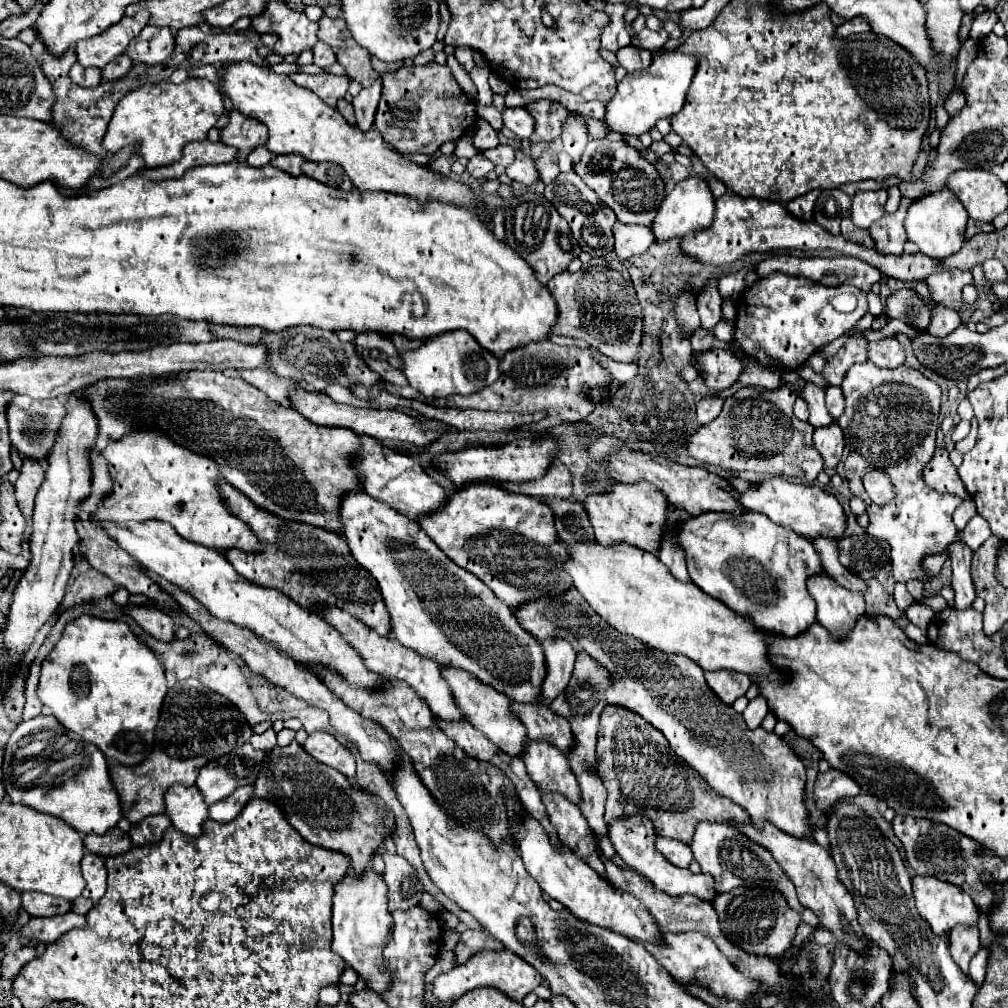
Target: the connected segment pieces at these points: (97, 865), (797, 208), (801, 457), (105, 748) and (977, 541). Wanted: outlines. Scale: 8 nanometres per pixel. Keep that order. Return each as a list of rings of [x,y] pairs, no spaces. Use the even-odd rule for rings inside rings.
[[[85,853],[83,861],[81,861],[81,869],[83,869],[83,877],[87,881],[87,887],[83,889],[83,897],[97,903],[97,899],[101,899],[105,895],[105,887],[107,887],[105,859],[101,859],[93,853]]]
[[[815,189],[789,201],[785,207],[789,209],[789,213],[793,213],[795,217],[801,217],[803,221],[809,221],[813,219],[813,205],[815,205],[815,199],[820,195],[821,189]]]
[[[739,387],[735,395],[725,399],[721,415],[691,437],[689,455],[727,471],[785,475],[813,483],[823,471],[823,461],[811,445],[811,435],[813,427],[793,417],[793,391],[789,387],[773,391]]]
[[[91,615],[81,619],[81,627],[65,627],[61,641],[51,649],[41,665],[37,685],[39,699],[65,729],[81,735],[87,743],[99,747],[107,759],[121,765],[139,765],[151,755],[155,725],[161,715],[165,693],[167,681],[159,659],[133,635],[129,625],[125,621],[107,621]]]
[[[975,515],[961,531],[961,539],[965,541],[965,545],[969,545],[971,551],[975,551],[989,535],[991,535],[991,527],[981,515]]]

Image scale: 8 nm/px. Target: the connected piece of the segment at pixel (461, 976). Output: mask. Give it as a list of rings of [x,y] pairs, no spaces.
[[[481,951],[477,955],[473,955],[467,963],[453,967],[451,971],[439,975],[433,981],[433,993],[439,999],[457,999],[463,993],[475,989],[475,987],[497,987],[499,991],[503,991],[505,995],[509,995],[515,1001],[523,1001],[525,995],[529,995],[535,987],[539,987],[543,983],[543,977],[525,961],[521,961],[521,957],[517,957],[515,953],[509,951]]]

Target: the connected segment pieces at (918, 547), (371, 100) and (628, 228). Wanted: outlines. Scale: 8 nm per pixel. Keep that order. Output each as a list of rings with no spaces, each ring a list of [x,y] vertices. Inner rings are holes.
[[[871,361],[853,365],[849,373],[845,373],[845,379],[841,383],[843,395],[845,395],[845,413],[837,419],[837,425],[841,427],[845,435],[845,477],[851,493],[867,503],[867,515],[869,525],[867,533],[881,537],[889,541],[891,545],[891,567],[895,581],[911,581],[911,579],[929,579],[929,571],[923,567],[923,559],[927,555],[939,555],[947,549],[949,543],[957,537],[957,527],[953,523],[953,511],[961,505],[961,497],[955,497],[951,493],[939,493],[923,481],[923,469],[931,461],[935,451],[935,433],[939,429],[939,405],[941,405],[941,389],[935,381],[927,379],[917,369],[911,369],[907,365],[895,367],[895,369],[879,369]],[[881,469],[889,475],[893,487],[895,487],[895,499],[883,507],[871,503],[867,497],[861,477],[867,471]]]
[[[375,81],[371,87],[361,89],[361,93],[357,97],[353,97],[353,107],[355,107],[355,117],[357,117],[357,125],[363,131],[369,131],[373,127],[375,121],[375,111],[377,111],[377,101],[381,97],[381,83]]]
[[[617,221],[613,233],[615,233],[615,253],[621,259],[645,253],[647,247],[655,241],[653,231],[643,225],[625,225]]]

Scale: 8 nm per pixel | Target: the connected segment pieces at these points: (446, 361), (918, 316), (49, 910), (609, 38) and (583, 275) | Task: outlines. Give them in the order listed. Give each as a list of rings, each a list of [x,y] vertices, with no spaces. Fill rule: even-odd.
[[[447,331],[441,333],[439,337],[431,337],[421,349],[413,351],[413,353],[403,353],[403,373],[409,379],[409,385],[413,389],[417,389],[421,395],[425,397],[449,397],[449,395],[471,395],[477,393],[489,385],[493,385],[499,377],[499,361],[485,349],[481,349],[481,345],[477,345],[477,341],[467,333],[467,331]]]
[[[903,289],[903,291],[895,291],[889,299],[887,299],[887,309],[883,311],[883,315],[879,319],[873,321],[873,329],[881,329],[885,325],[885,321],[891,319],[901,319],[903,323],[915,327],[915,329],[927,329],[931,323],[931,307],[929,303],[919,297],[919,293],[915,293],[913,289]]]
[[[29,891],[29,893],[23,893],[21,907],[31,917],[53,917],[59,913],[69,913],[71,901],[65,901],[61,897],[49,897],[49,895],[37,893],[37,891]]]
[[[605,3],[605,13],[609,15],[609,23],[603,27],[601,33],[601,45],[607,51],[617,51],[631,43],[631,35],[625,29],[625,13],[629,5],[617,5],[617,3]]]
[[[597,259],[593,265],[581,267],[577,273],[559,273],[547,283],[547,287],[559,307],[559,319],[553,327],[557,335],[583,339],[597,347],[603,355],[621,363],[637,361],[643,339],[643,309],[621,261]]]

